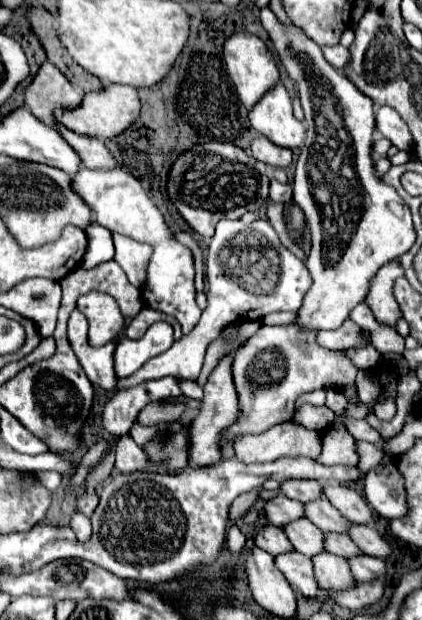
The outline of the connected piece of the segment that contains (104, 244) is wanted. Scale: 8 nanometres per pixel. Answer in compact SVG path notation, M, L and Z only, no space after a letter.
M93 223L87 227L87 237L89 237L89 245L87 245L87 253L81 261L83 269L93 269L101 263L107 263L113 259L113 239L111 239L111 231L101 227L99 223Z

